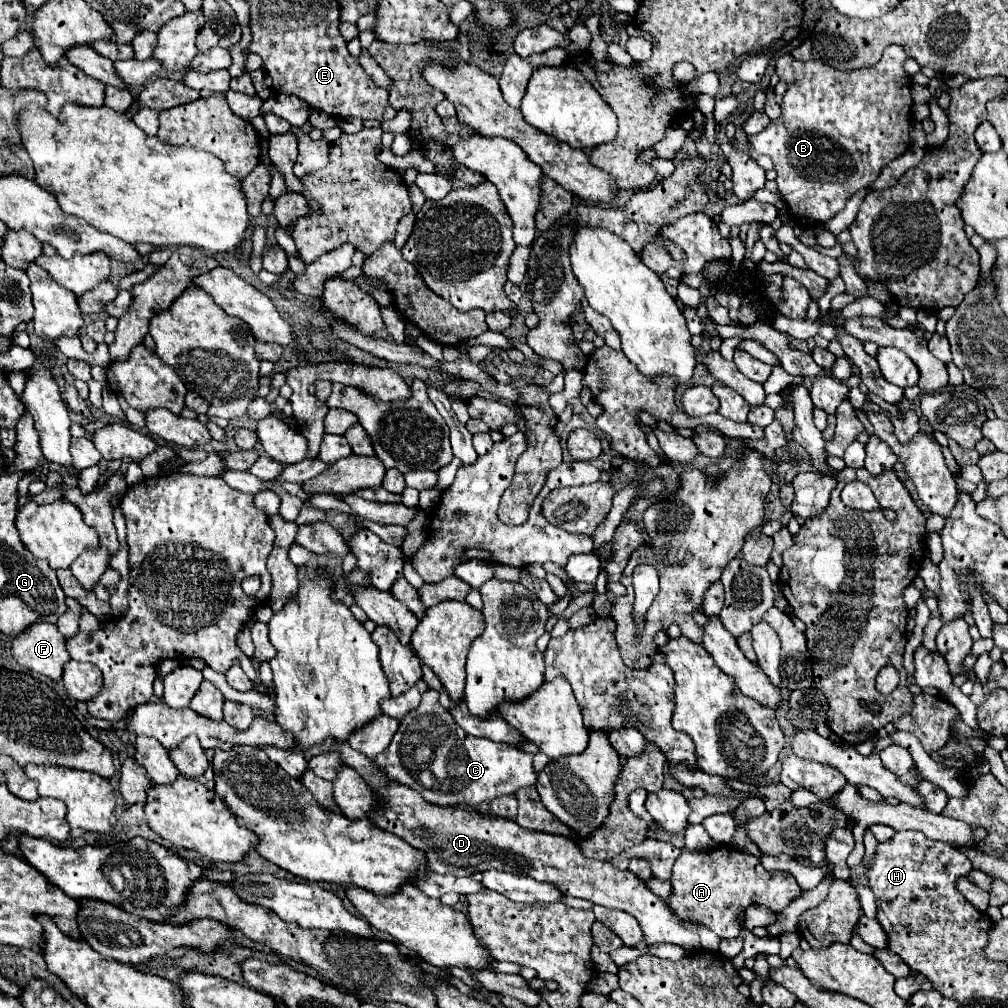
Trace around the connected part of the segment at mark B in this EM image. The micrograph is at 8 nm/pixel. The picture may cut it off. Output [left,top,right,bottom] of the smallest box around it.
[749,44,913,224]

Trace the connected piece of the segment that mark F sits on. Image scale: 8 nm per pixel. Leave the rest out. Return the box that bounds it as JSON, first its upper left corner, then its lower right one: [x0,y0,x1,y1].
[13,624,71,680]

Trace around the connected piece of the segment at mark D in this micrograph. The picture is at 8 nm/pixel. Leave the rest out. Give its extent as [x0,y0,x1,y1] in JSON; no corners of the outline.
[331,744,701,952]

